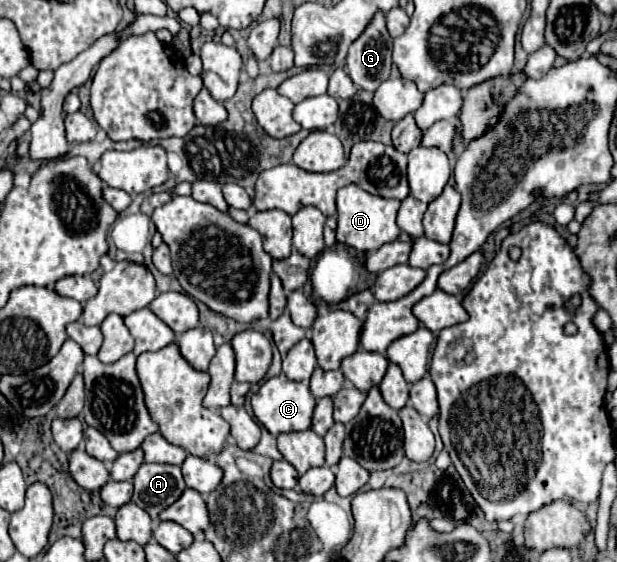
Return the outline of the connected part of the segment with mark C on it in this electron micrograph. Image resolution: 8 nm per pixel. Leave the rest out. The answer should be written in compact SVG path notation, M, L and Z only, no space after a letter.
M279 374L275 378L269 378L253 396L251 406L255 418L273 434L279 436L283 432L299 432L307 430L311 426L311 414L315 410L315 398L309 392L309 386L303 382L293 382L285 378L285 374Z

